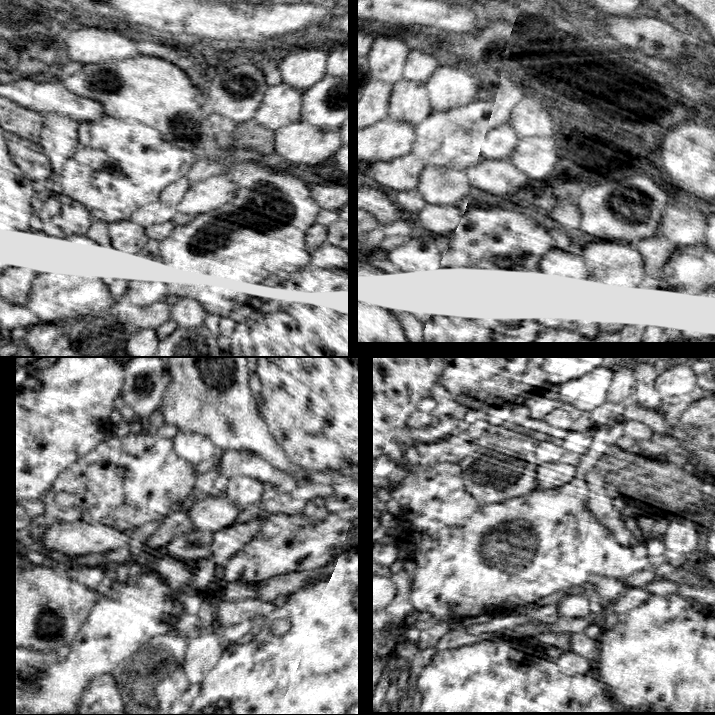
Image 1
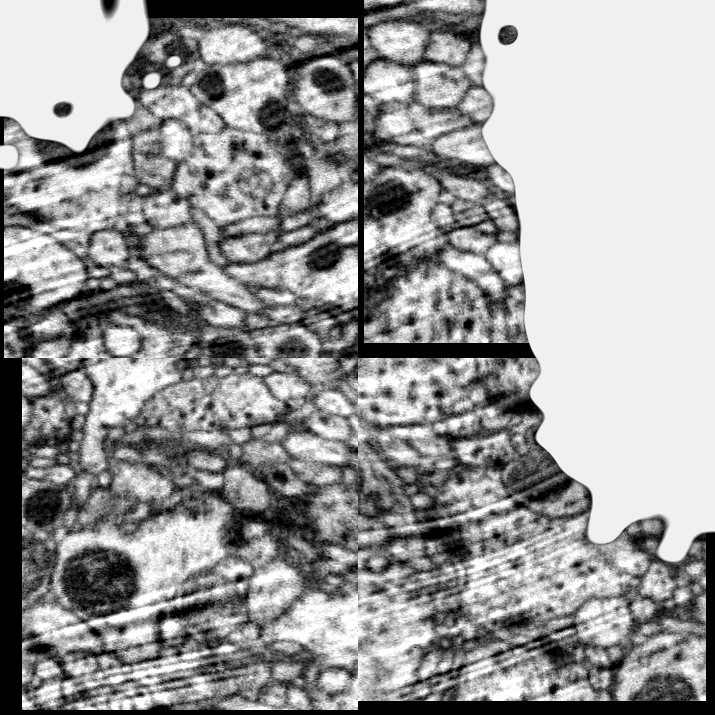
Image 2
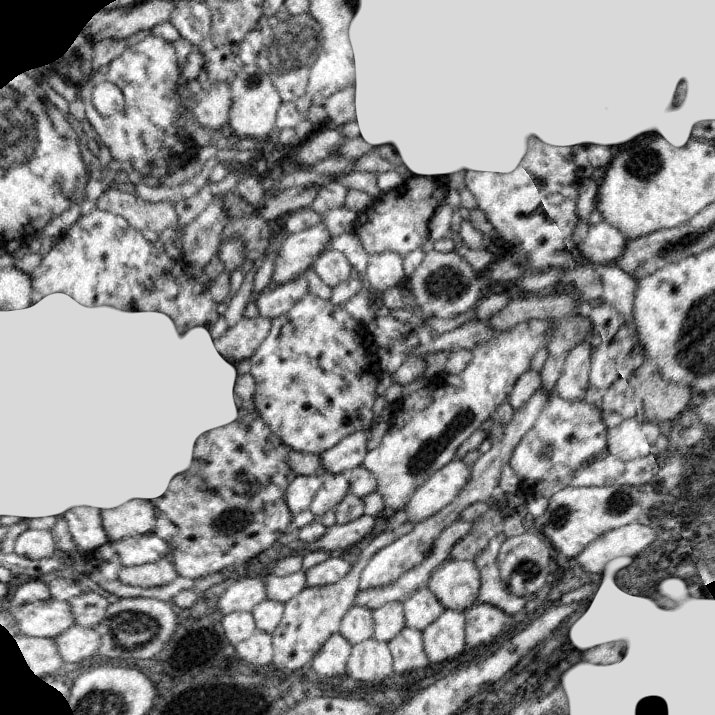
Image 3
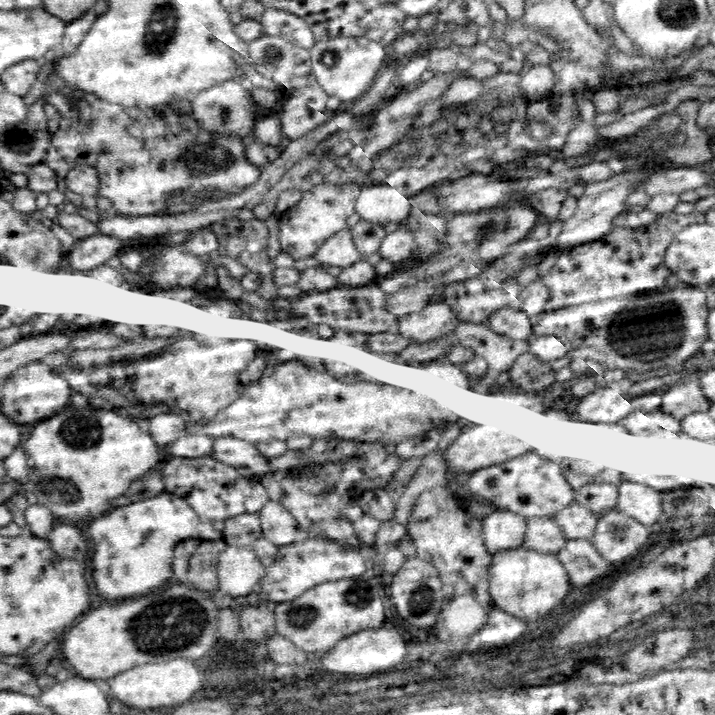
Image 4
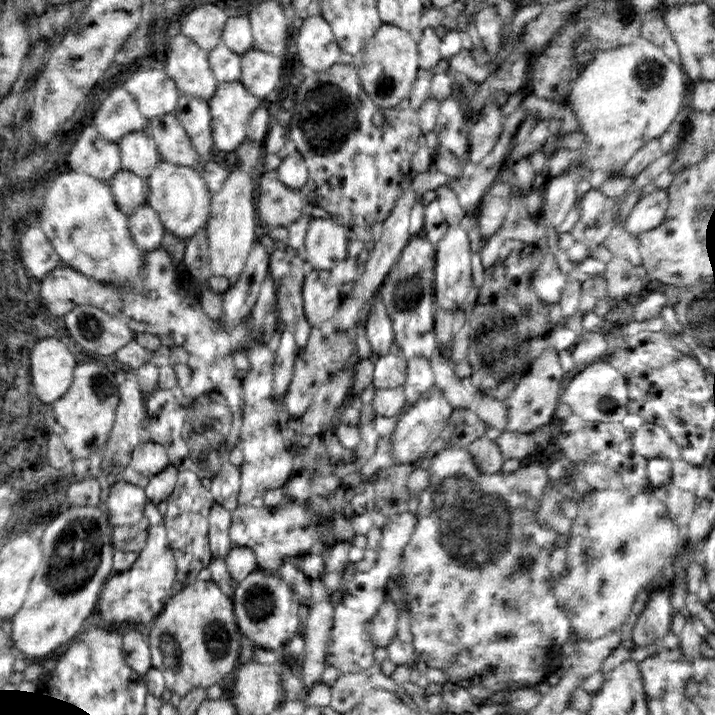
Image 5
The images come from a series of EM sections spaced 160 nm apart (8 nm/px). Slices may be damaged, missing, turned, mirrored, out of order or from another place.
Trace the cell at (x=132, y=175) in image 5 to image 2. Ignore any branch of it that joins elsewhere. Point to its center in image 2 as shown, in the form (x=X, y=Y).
(x=443, y=87)

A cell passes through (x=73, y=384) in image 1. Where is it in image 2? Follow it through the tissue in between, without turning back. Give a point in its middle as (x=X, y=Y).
(x=127, y=371)

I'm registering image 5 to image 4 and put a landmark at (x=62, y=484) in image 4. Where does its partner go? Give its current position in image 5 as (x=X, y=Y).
(x=173, y=666)

